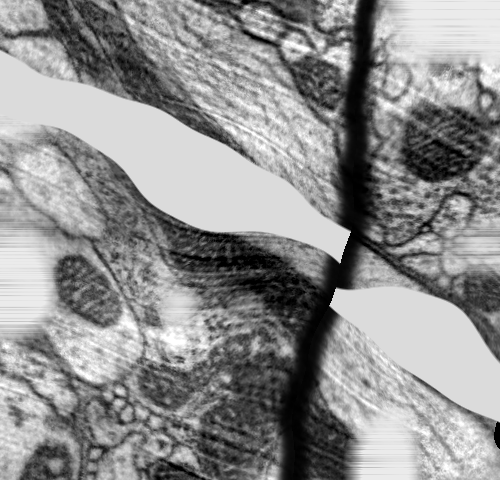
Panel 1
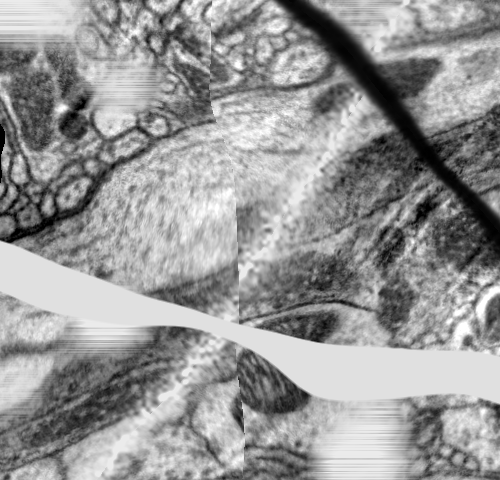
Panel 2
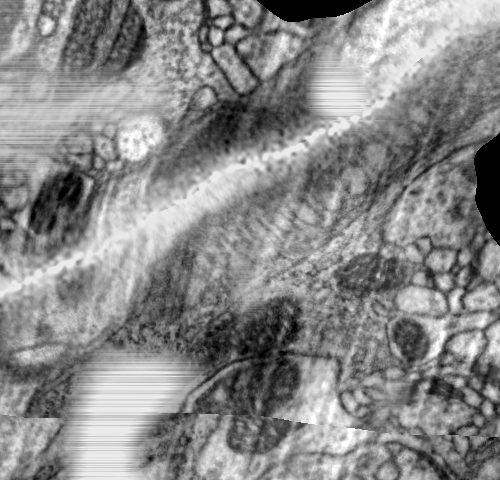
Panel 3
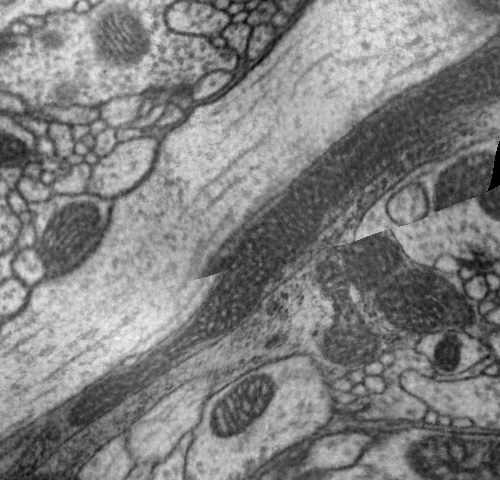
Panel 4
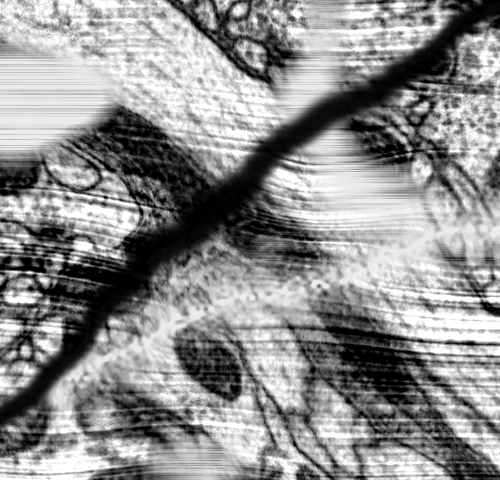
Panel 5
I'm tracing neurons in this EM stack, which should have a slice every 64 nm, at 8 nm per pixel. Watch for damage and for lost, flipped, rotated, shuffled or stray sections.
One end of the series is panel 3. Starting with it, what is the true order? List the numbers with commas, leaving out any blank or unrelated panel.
3, 2, 1, 4, 5

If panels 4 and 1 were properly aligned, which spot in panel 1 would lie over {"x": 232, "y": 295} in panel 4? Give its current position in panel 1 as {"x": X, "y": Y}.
{"x": 214, "y": 253}

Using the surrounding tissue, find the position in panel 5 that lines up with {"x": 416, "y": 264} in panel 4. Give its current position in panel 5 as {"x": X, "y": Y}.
{"x": 113, "y": 250}

